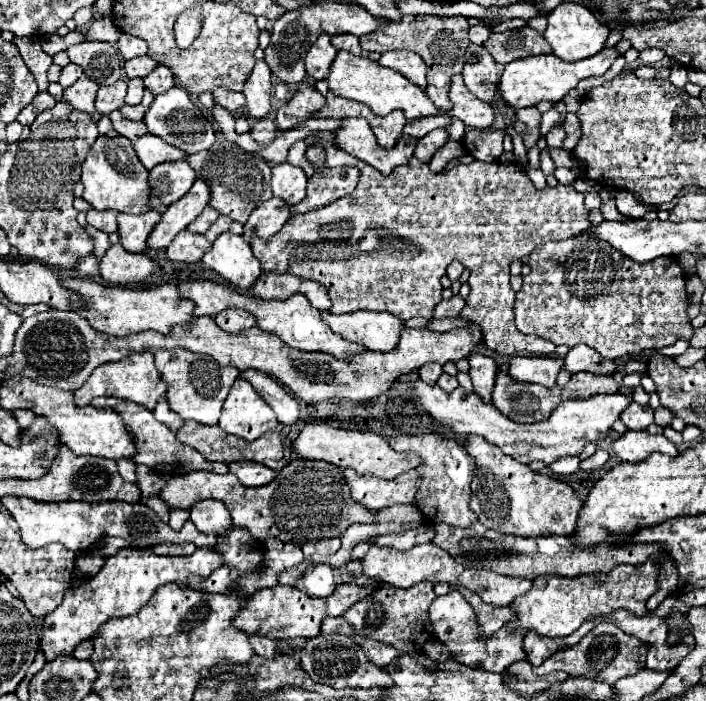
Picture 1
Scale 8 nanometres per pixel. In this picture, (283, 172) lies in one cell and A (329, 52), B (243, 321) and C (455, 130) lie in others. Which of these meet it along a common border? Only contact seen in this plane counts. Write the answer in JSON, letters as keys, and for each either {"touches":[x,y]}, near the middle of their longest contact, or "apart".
{"A":"apart","B":"apart","C":"apart"}

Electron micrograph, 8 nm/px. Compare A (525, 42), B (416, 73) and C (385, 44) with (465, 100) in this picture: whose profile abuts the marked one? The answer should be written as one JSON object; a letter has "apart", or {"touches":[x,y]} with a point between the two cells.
{"A":"apart","B":"apart","C":{"touches":[449,92]}}

